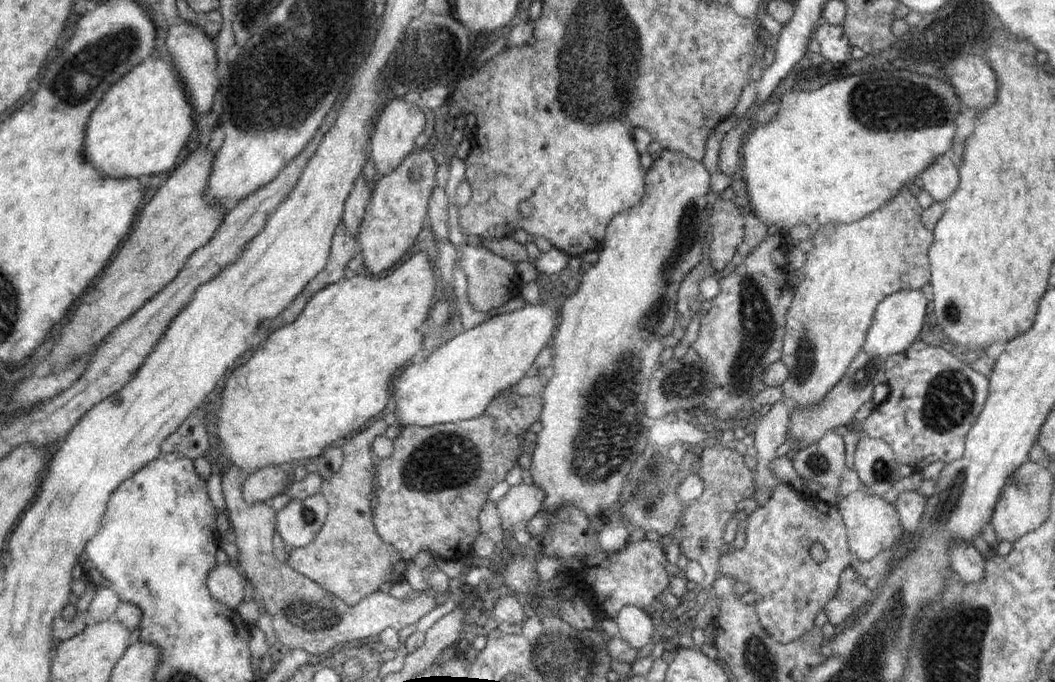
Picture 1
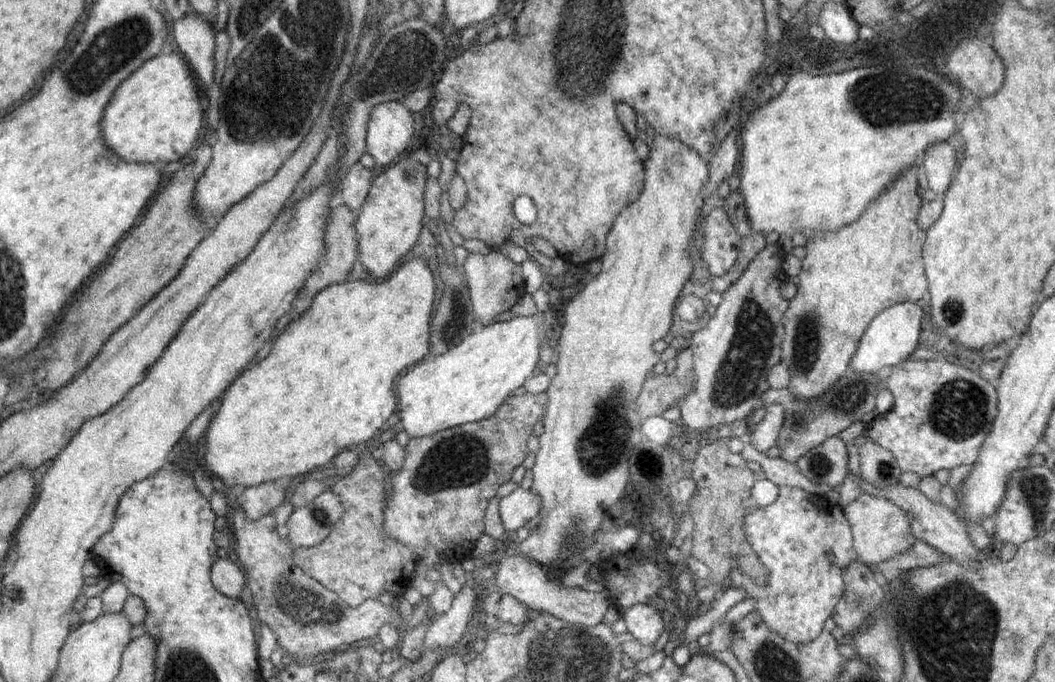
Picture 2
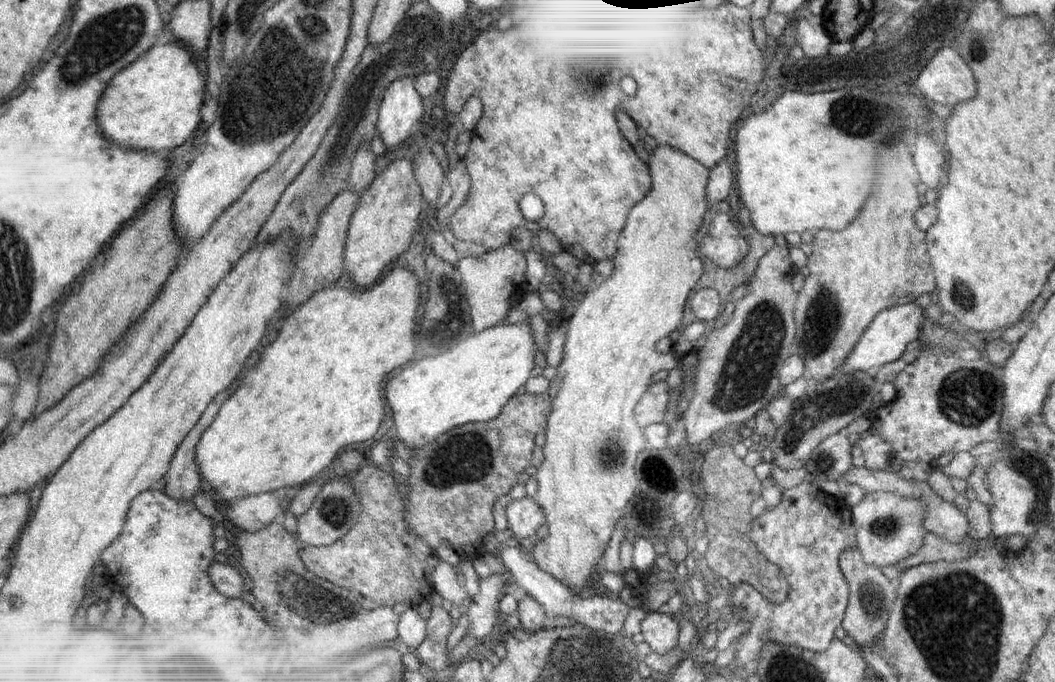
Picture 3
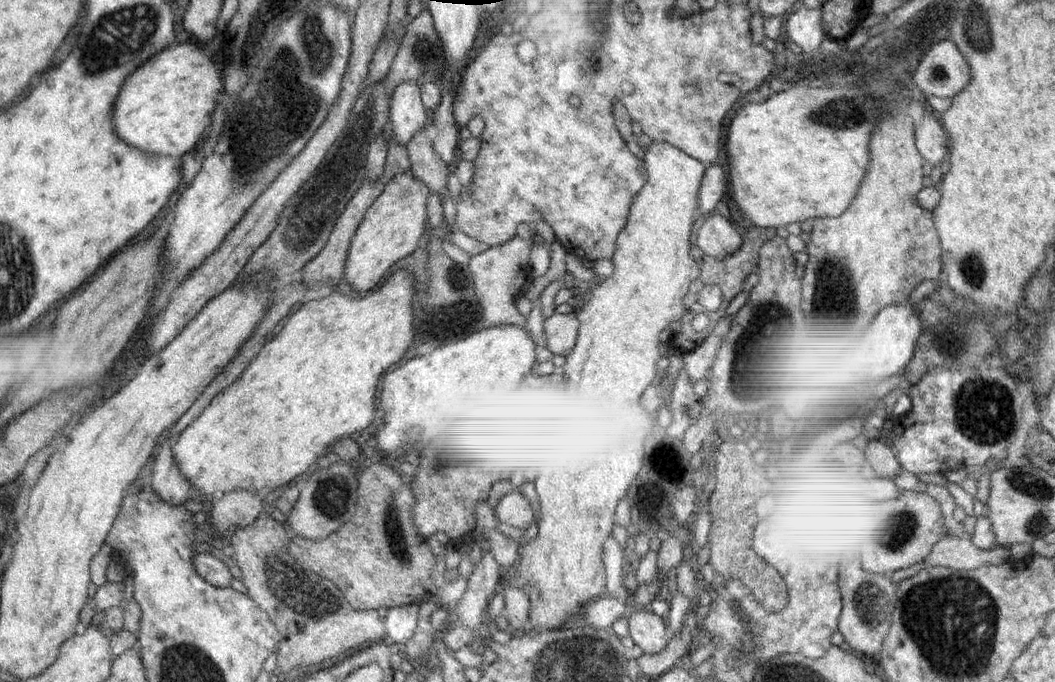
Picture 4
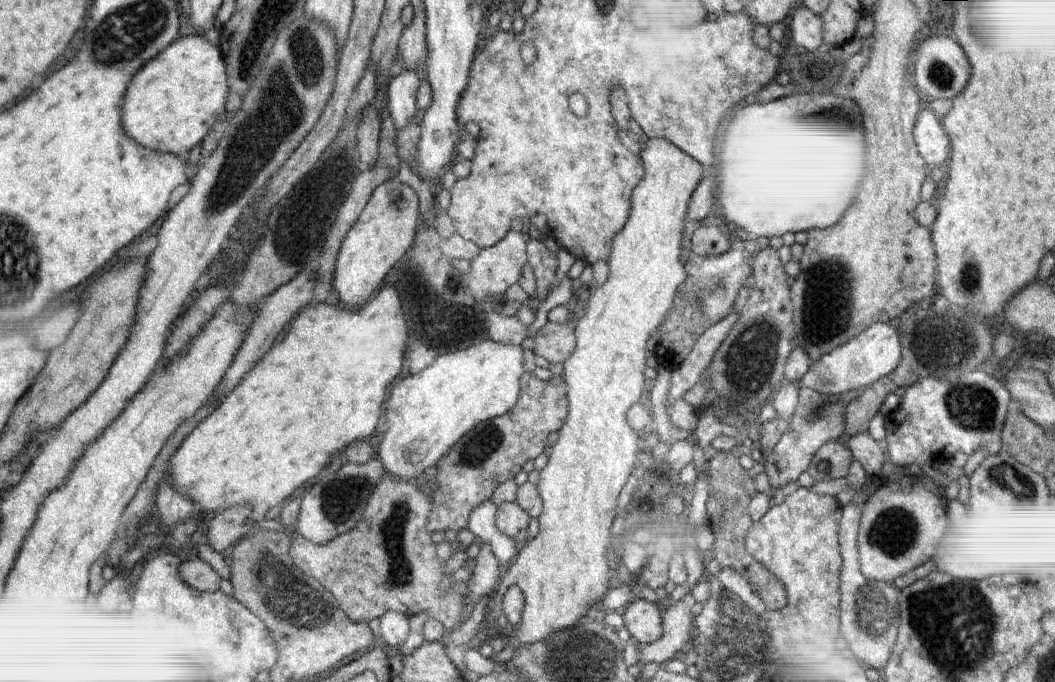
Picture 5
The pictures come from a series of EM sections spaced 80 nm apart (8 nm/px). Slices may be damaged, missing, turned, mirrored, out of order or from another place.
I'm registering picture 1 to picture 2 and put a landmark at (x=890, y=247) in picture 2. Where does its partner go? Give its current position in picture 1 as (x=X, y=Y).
(x=894, y=243)

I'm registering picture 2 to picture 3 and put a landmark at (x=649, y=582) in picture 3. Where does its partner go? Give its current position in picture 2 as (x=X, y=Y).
(x=636, y=571)

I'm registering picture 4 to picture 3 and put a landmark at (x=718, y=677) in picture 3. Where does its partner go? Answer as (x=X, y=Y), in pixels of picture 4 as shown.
(x=707, y=681)

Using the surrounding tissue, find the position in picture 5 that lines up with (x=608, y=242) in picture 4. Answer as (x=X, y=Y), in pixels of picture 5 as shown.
(x=600, y=241)

